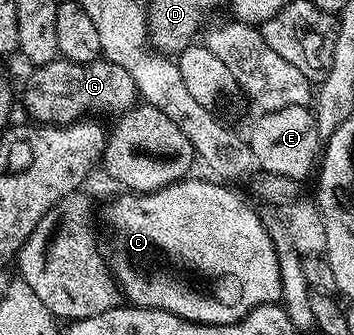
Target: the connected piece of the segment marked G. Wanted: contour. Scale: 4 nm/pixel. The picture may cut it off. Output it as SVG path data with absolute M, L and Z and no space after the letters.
M56 59L32 68L31 78L23 89L23 109L28 113L32 122L40 125L71 125L74 121L84 120L88 115L99 115L95 113L115 113L122 115L128 109L134 109L140 100L137 83L129 76L125 67L117 67L117 63L100 59L89 63L73 63Z

